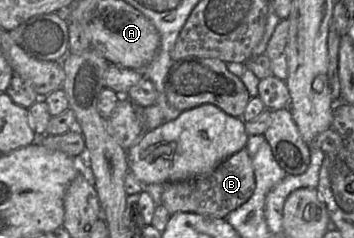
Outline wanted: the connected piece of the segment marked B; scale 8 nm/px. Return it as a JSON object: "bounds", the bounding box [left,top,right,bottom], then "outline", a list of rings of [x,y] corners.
{"bounds":[161,147,255,218],"outline":[[[246,147],[223,160],[211,173],[190,177],[164,185],[161,204],[171,213],[195,212],[212,218],[225,218],[228,213],[245,203],[255,190],[252,157]]]}

